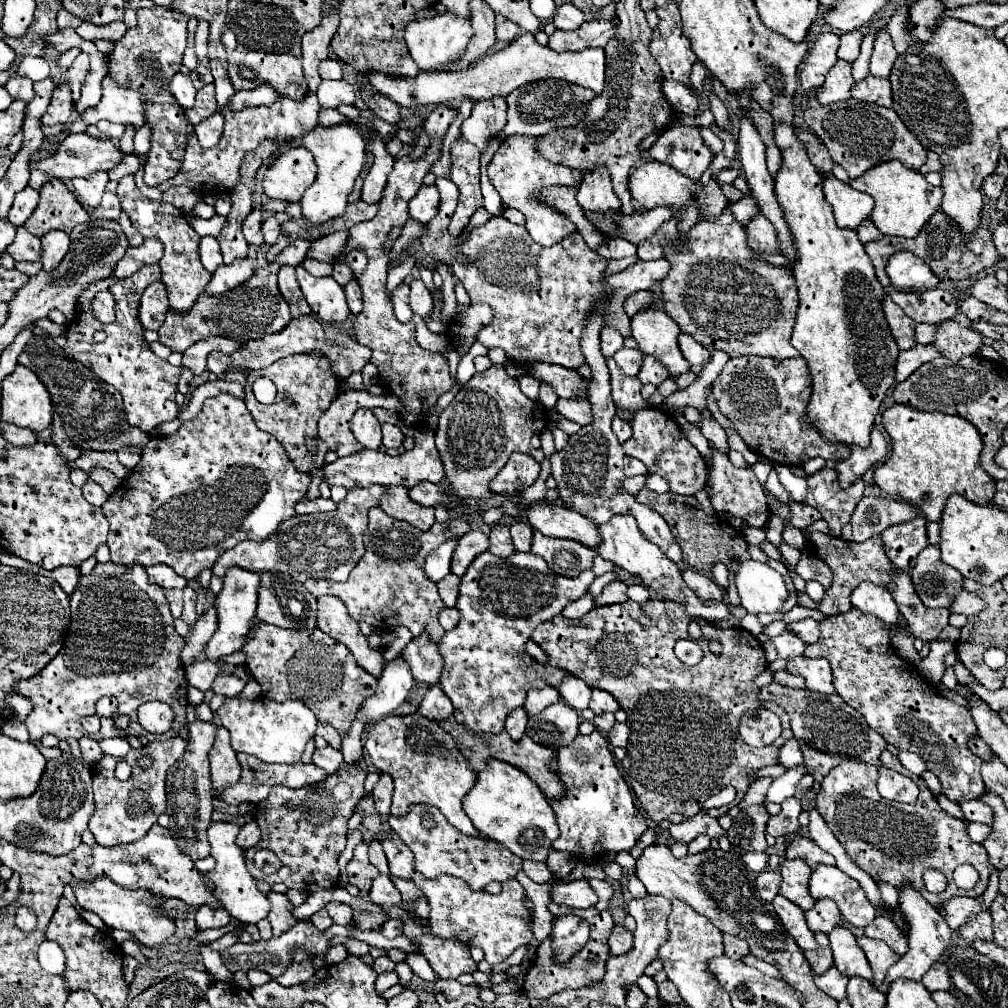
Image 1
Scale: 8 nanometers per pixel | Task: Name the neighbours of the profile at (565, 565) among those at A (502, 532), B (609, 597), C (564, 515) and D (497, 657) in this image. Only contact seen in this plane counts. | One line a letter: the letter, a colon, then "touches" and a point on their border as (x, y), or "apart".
A: apart
B: apart
C: touches (565, 538)
D: touches (553, 571)

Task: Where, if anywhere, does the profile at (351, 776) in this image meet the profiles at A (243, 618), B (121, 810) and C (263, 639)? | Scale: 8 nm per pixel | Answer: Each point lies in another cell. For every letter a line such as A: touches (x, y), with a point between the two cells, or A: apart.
A: apart
B: apart
C: apart

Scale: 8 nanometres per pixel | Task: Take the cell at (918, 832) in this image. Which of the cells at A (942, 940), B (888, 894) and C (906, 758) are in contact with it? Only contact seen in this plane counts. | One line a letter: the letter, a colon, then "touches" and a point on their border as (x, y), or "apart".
A: touches (919, 893)
B: touches (887, 884)
C: touches (914, 774)

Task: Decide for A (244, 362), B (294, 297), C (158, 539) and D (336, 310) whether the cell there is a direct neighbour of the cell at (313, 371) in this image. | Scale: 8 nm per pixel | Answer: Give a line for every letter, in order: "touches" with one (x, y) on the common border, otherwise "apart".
A: touches (303, 353)
B: apart
C: touches (273, 437)
D: apart

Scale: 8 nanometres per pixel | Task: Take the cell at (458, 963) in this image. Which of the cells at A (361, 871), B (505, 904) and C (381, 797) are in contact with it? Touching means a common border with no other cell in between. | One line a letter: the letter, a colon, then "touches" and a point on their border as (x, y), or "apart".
A: apart
B: touches (446, 937)
C: apart

